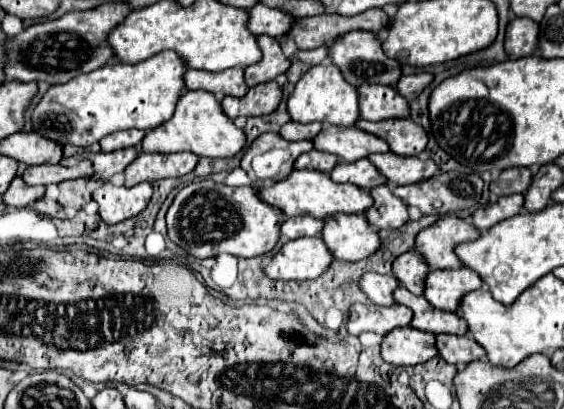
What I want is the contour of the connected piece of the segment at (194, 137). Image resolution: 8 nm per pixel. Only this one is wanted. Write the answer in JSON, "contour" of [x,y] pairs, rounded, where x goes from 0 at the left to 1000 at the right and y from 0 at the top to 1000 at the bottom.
{"contour":[[[326,222],[312,252],[309,281],[262,320],[252,340],[252,369],[259,374],[316,374],[316,369],[337,369],[351,384],[411,384],[418,379],[436,335],[429,315],[422,315],[394,271],[383,237],[369,222]]]}

